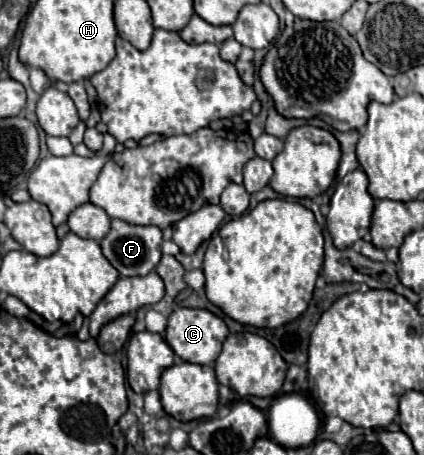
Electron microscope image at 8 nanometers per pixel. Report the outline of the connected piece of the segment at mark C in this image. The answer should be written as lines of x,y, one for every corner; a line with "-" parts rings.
176,308
168,316
168,328
166,328
166,342
172,346
174,354
180,356
186,362
192,364
212,364
220,350
222,342
228,336
228,326
224,324
222,318
208,310
198,310
198,308

